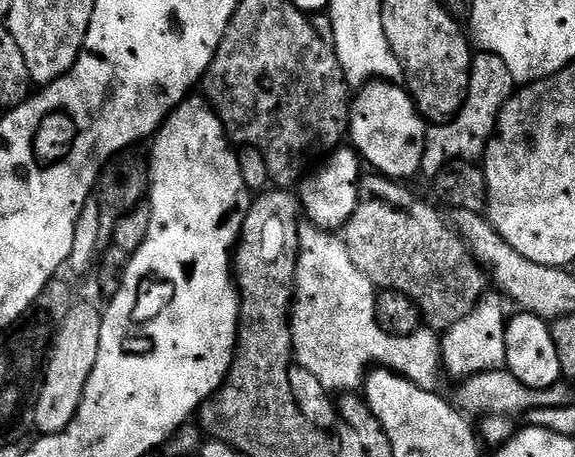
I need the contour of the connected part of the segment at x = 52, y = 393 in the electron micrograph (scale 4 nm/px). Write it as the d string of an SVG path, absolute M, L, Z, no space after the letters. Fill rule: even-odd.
M79 301L59 325L46 363L42 390L38 393L38 400L32 411L32 426L34 422L39 435L59 434L61 430L68 428L68 424L76 416L80 400L84 396L84 388L88 384L88 376L92 376L92 368L96 368L96 356L100 352L102 316L101 309L97 310L96 307Z

